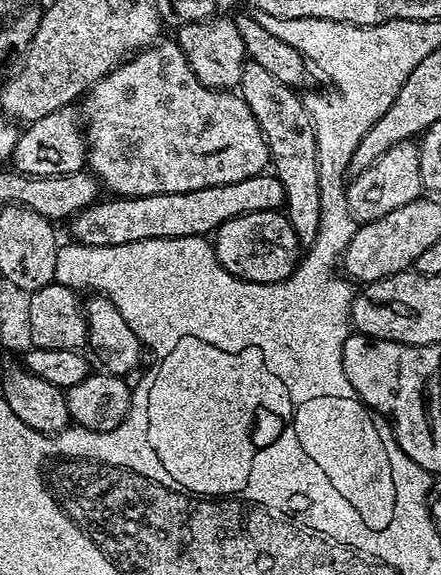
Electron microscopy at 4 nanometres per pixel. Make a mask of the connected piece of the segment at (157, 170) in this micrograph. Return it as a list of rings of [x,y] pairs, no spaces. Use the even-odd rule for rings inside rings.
[[[164,39],[123,61],[117,69],[113,69],[82,98],[82,128],[86,138],[86,165],[93,177],[101,186],[109,190],[109,194],[117,197],[141,197],[142,195],[162,195],[163,193],[181,193],[182,191],[198,191],[202,187],[218,187],[222,183],[238,183],[238,179],[250,179],[254,175],[265,172],[270,165],[268,144],[254,119],[250,115],[250,107],[240,98],[239,92],[222,89],[207,89],[194,75],[184,52],[175,40]]]

